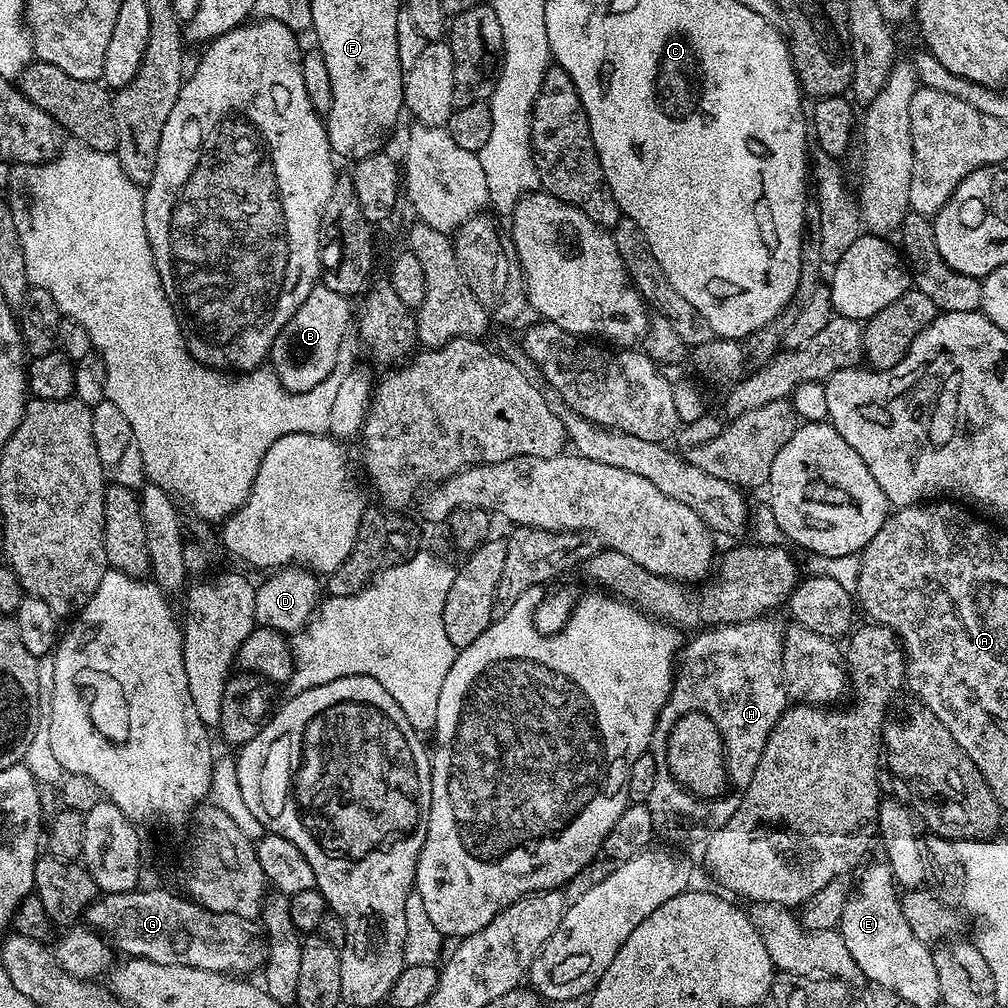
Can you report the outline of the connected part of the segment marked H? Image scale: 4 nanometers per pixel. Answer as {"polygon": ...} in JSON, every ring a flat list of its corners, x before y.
{"polygon":[[761,618,758,620,747,620,741,624,726,624,723,626,713,627,711,630,700,630,695,633,696,636,692,641,683,645,682,651,678,656,678,667,674,673,674,680,677,685,685,684,686,687,692,688,692,700,688,700,684,704,684,708,692,716,697,716,697,721,710,722,711,727,716,728,718,738,726,738,728,744,732,746,732,750,736,750,736,760,746,764,746,770,755,770,758,762,764,753,764,747,768,741,768,735,774,730,774,726,780,720,780,715,790,707,790,697,788,695,788,687,784,685,784,633,783,627,779,628,774,621,768,620,772,618]]}

